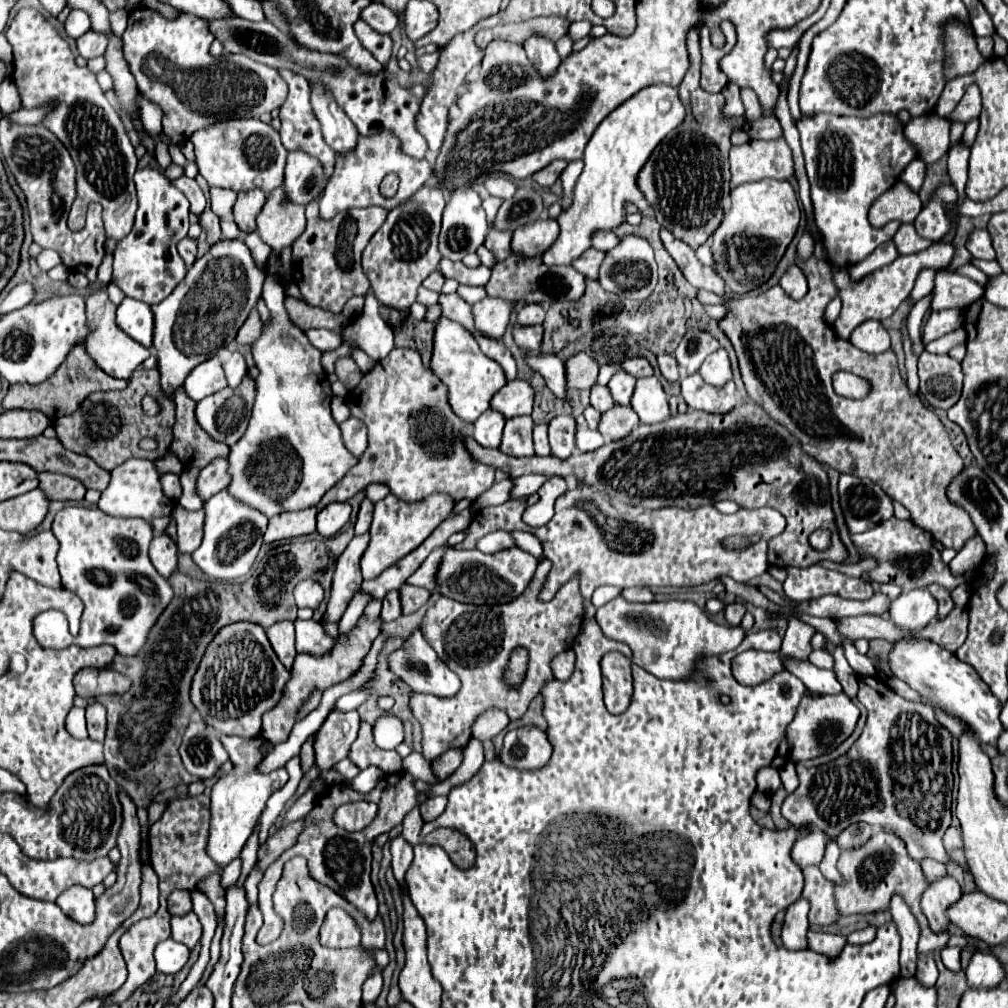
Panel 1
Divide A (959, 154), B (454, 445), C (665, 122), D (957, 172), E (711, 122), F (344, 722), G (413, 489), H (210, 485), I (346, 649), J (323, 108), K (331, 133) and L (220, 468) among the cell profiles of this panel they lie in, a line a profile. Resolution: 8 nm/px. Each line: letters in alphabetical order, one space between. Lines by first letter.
A D
B G
C
E
F
H L
I
J K

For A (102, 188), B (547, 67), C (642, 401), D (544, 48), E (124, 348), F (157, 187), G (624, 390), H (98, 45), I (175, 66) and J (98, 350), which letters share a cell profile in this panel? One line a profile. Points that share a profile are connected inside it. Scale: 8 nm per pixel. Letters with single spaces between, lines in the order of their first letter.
A
B D
C
E J
F
G
H
I

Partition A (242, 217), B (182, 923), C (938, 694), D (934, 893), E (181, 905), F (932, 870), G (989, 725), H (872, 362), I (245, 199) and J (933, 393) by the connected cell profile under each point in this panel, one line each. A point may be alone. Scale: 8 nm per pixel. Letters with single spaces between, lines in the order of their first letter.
A I
B
C G
D
E
F
H
J

